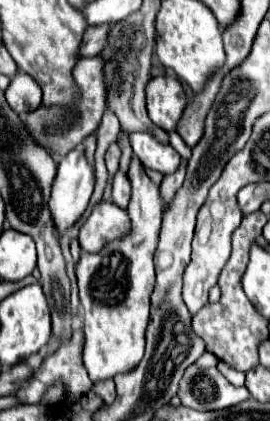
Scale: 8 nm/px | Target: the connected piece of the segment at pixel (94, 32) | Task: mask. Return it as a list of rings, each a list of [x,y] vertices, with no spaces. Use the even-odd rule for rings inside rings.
[[[89,26],[85,30],[85,36],[83,36],[83,42],[79,48],[79,58],[97,56],[107,42],[107,32],[109,32],[109,26]]]

